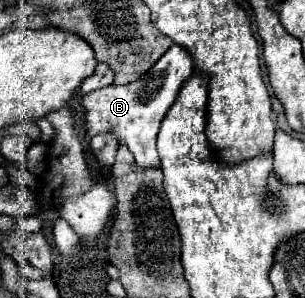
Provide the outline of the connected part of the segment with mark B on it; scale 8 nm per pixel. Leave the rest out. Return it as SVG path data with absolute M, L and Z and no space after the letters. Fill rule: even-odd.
M174 44L154 64L154 68L146 72L142 78L138 78L136 82L128 86L108 86L82 96L84 110L86 110L86 134L94 136L98 132L112 130L118 142L124 142L130 148L138 166L146 166L146 168L158 166L160 158L156 152L156 134L160 122L168 112L168 106L174 104L184 80L190 78L192 70L194 70L192 54L186 48Z

